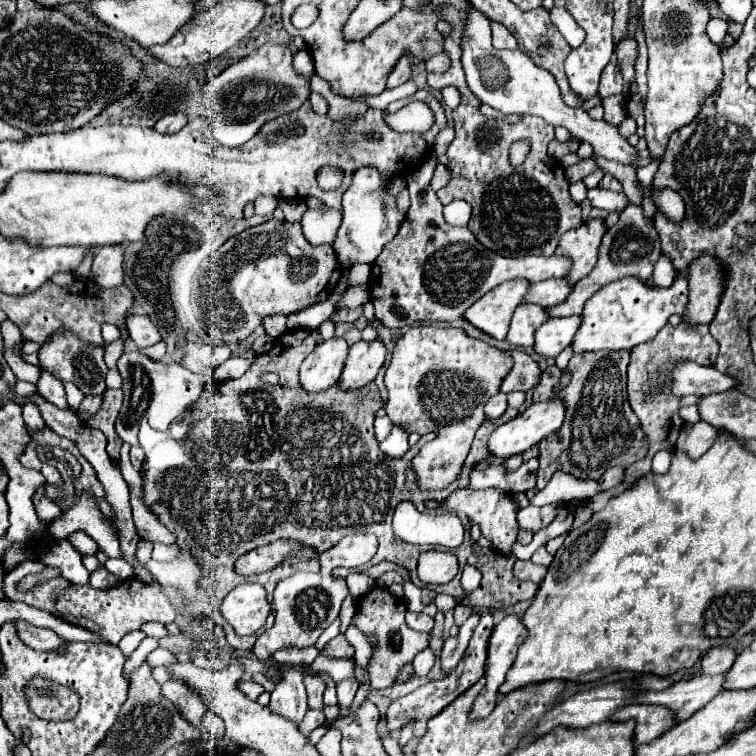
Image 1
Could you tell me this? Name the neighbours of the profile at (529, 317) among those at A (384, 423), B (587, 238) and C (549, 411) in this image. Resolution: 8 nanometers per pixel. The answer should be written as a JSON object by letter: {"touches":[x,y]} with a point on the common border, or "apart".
{"A":"apart","B":"apart","C":"apart"}

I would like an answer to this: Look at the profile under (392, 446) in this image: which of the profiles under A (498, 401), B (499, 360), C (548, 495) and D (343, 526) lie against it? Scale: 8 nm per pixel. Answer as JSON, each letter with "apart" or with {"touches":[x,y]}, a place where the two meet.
{"A":"apart","B":{"touches":[402,427]},"C":"apart","D":{"touches":[391,455]}}

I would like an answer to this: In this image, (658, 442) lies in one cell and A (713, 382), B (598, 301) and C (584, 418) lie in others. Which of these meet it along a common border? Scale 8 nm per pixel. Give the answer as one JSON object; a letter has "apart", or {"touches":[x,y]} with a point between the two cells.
{"A":{"touches":[674,369]},"B":{"touches":[651,339]},"C":{"touches":[635,414]}}

